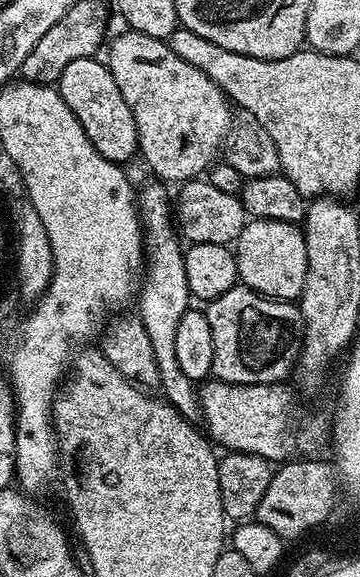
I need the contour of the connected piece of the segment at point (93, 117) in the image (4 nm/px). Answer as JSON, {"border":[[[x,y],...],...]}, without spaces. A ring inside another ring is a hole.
{"border":[[[95,57],[74,60],[74,64],[69,64],[62,72],[58,89],[70,112],[74,112],[78,124],[82,124],[82,132],[90,136],[90,144],[94,144],[96,151],[106,160],[128,164],[138,154],[138,132],[134,116],[122,92],[118,92],[118,84],[114,84],[114,76],[107,65],[103,61],[96,61]]]}

